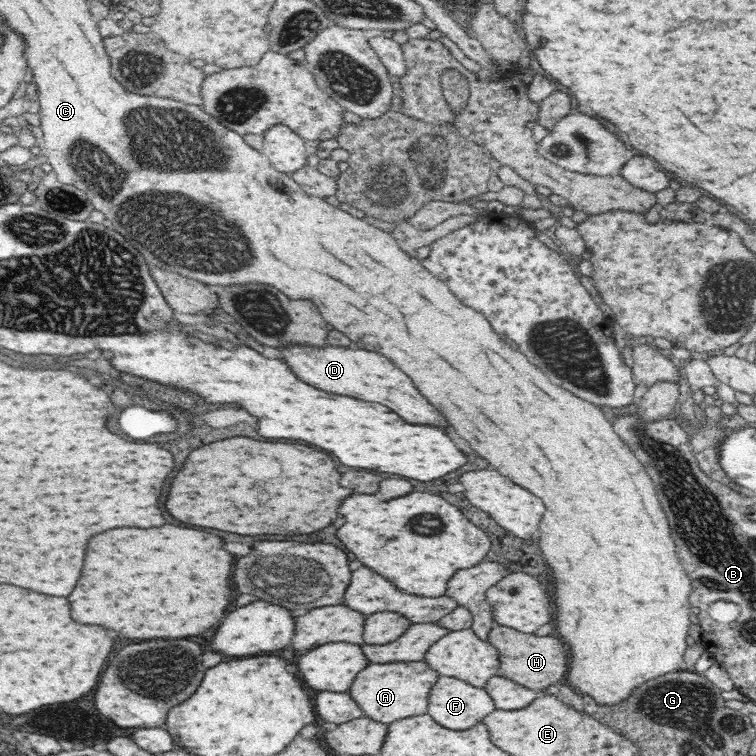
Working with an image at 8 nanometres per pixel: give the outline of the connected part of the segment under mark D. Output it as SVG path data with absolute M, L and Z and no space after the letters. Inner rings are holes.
M286 344L286 348L280 348L282 360L290 366L290 370L306 384L320 388L324 392L342 394L342 396L354 396L358 400L378 402L388 408L392 408L398 416L402 416L410 424L438 424L440 428L448 428L444 416L432 408L432 404L414 388L412 380L398 370L388 358L366 352L366 350L352 350L342 346L300 346L300 344Z

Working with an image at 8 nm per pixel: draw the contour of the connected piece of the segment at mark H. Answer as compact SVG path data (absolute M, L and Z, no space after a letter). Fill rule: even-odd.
M496 624L490 631L490 641L499 652L501 665L499 675L506 677L530 690L544 694L549 686L564 680L568 672L568 654L562 640L554 636L526 634L513 628Z

